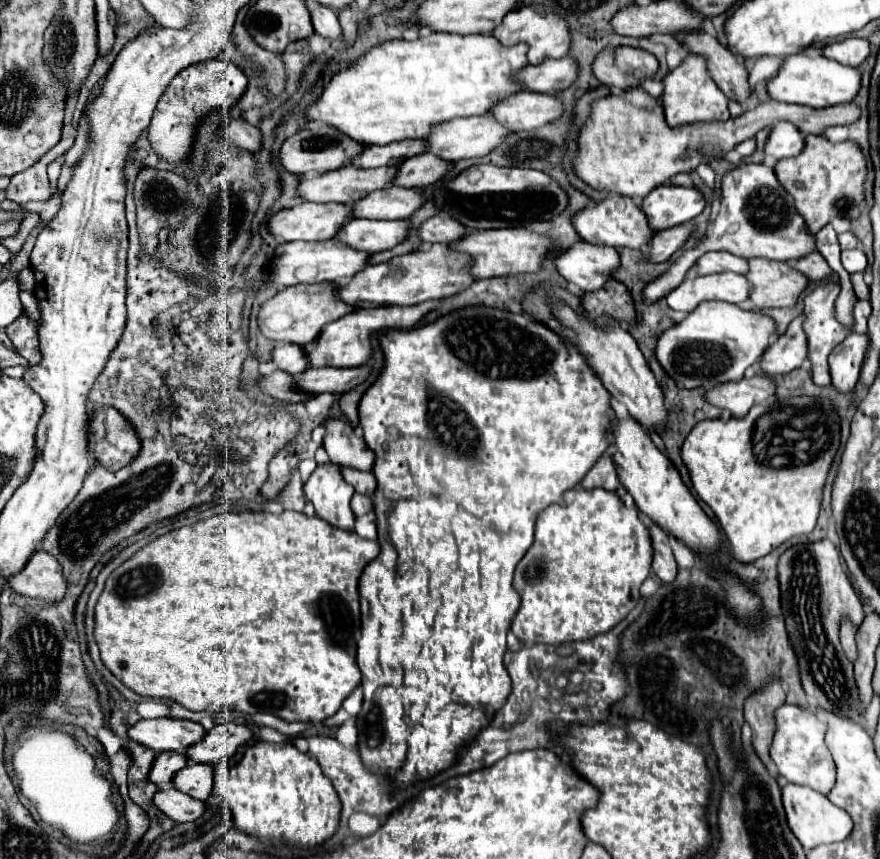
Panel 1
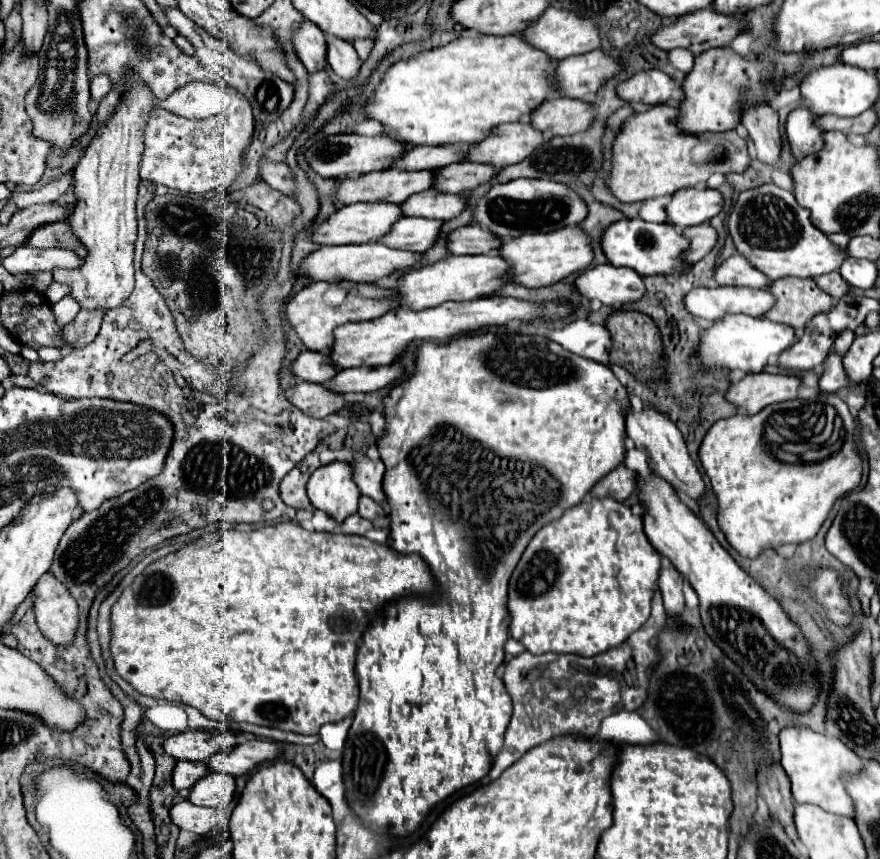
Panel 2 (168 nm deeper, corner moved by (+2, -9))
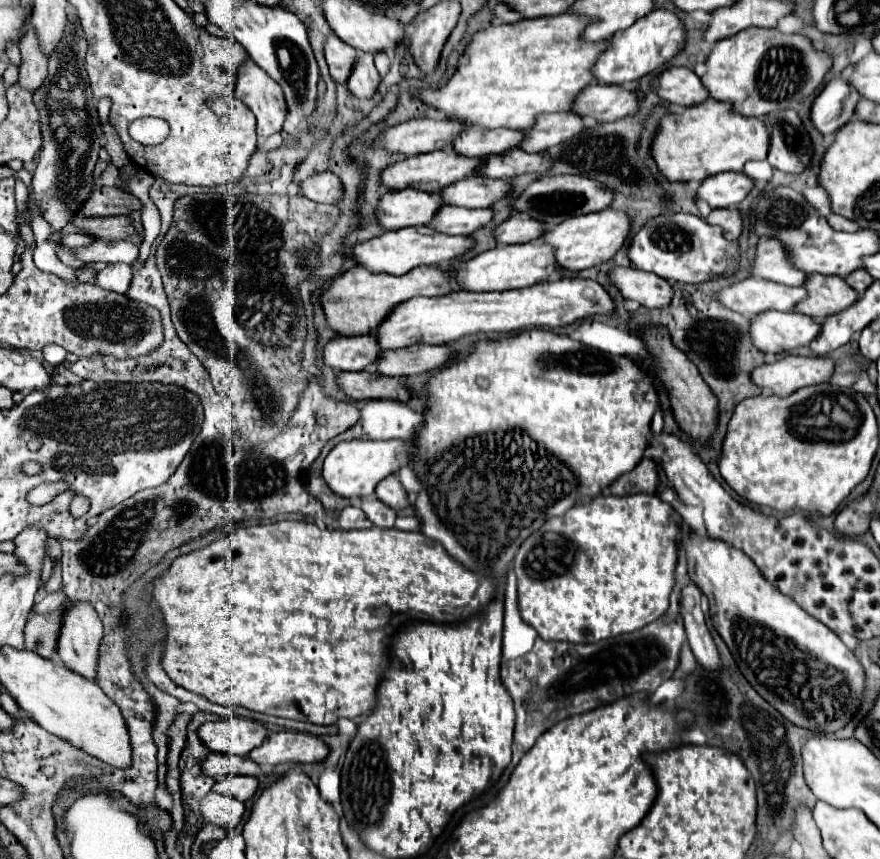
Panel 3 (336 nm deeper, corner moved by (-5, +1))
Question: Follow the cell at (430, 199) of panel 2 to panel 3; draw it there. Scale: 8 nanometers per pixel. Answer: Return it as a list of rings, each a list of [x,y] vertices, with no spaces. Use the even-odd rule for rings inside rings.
[[[467,177],[455,181],[441,189],[441,199],[447,205],[477,209],[477,207],[491,207],[497,199],[505,197],[511,191],[511,185],[497,179],[487,177]]]

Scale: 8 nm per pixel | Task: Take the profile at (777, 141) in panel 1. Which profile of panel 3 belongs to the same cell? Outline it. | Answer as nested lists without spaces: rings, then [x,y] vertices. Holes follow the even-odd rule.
[[[845,77],[833,79],[815,97],[809,119],[821,135],[831,135],[853,117],[855,101],[859,101],[859,95],[847,85]]]

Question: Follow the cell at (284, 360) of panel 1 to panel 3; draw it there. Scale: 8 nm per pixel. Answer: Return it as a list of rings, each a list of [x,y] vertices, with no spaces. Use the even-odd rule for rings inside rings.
[[[369,335],[359,337],[333,337],[323,347],[323,363],[335,371],[363,371],[379,355],[375,339]]]

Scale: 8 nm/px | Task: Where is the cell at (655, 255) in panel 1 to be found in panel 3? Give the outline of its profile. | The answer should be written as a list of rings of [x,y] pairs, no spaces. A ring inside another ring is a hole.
[[[723,207],[723,209],[715,209],[711,211],[705,221],[709,225],[717,225],[723,229],[723,235],[725,239],[729,241],[735,241],[741,233],[741,227],[743,227],[743,221],[741,221],[741,215],[739,215],[739,209],[737,207]]]

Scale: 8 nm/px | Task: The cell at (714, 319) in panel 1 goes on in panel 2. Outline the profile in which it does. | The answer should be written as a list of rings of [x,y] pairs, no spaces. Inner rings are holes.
[[[726,315],[724,319],[716,321],[708,327],[702,335],[702,365],[720,369],[726,367],[730,371],[744,371],[744,373],[760,373],[770,355],[780,355],[788,347],[796,343],[796,333],[792,327],[782,323],[774,323],[766,317],[748,317],[748,315]]]

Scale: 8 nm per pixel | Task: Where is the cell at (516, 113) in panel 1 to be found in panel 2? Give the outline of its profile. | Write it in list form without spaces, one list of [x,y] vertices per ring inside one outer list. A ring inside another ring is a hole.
[[[548,99],[530,117],[530,123],[538,127],[548,139],[558,135],[574,135],[586,131],[596,119],[596,109],[580,99]]]

